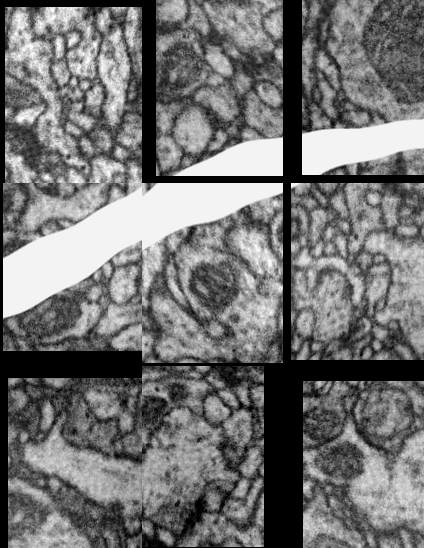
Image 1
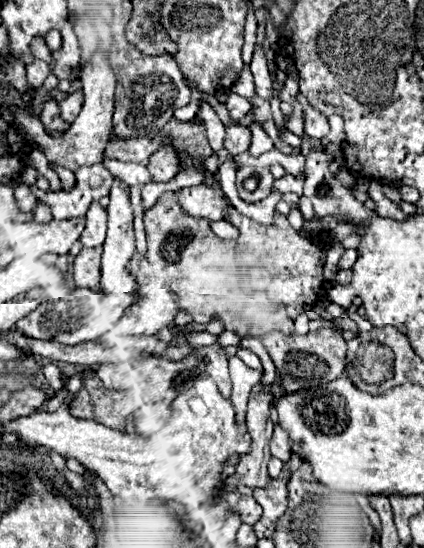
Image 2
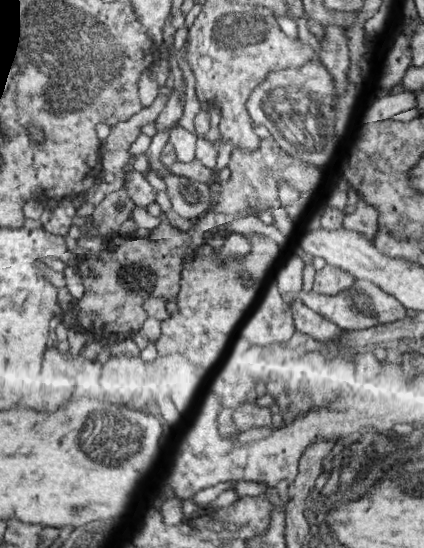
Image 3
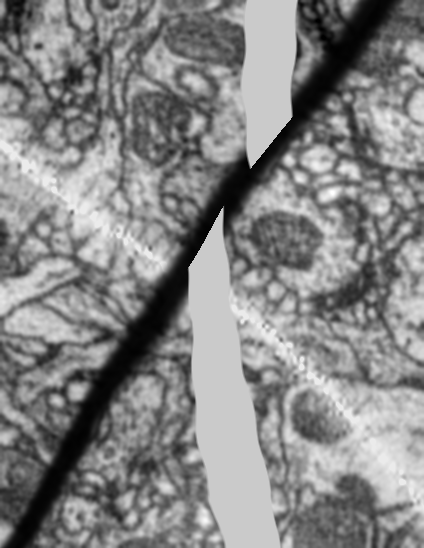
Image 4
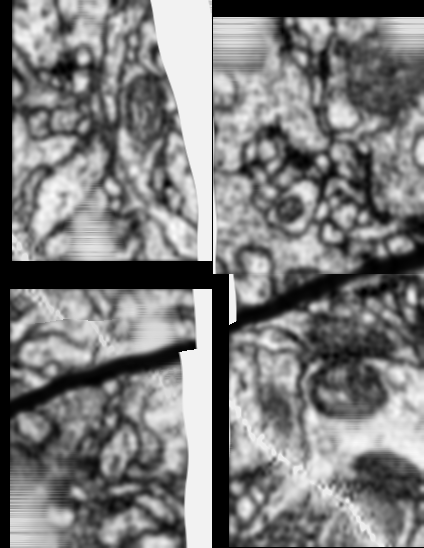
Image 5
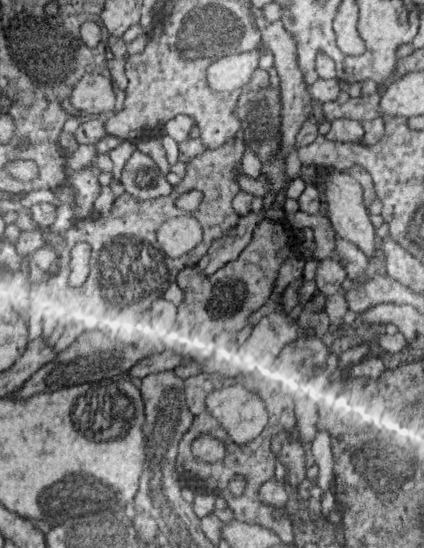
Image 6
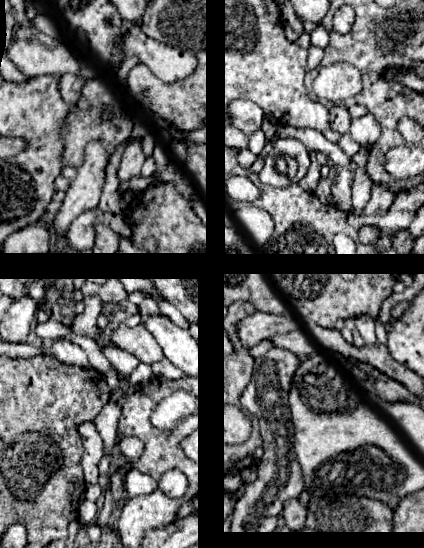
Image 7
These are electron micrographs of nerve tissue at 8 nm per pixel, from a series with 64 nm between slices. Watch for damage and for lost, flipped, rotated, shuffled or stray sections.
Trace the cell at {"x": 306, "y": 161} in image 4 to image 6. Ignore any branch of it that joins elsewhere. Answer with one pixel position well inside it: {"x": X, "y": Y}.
{"x": 86, "y": 183}

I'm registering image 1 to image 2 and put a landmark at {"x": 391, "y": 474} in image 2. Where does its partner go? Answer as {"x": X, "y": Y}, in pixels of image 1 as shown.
{"x": 408, "y": 525}

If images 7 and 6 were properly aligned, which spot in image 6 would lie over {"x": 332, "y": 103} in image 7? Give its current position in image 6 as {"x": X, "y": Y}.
{"x": 99, "y": 116}

